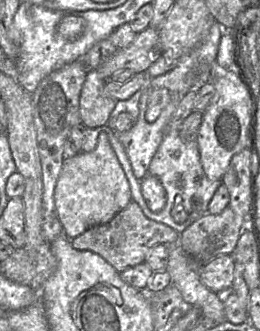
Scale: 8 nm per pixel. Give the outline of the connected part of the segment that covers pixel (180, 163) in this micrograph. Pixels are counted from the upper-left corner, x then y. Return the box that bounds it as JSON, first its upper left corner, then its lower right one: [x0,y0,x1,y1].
[81,125,222,235]

